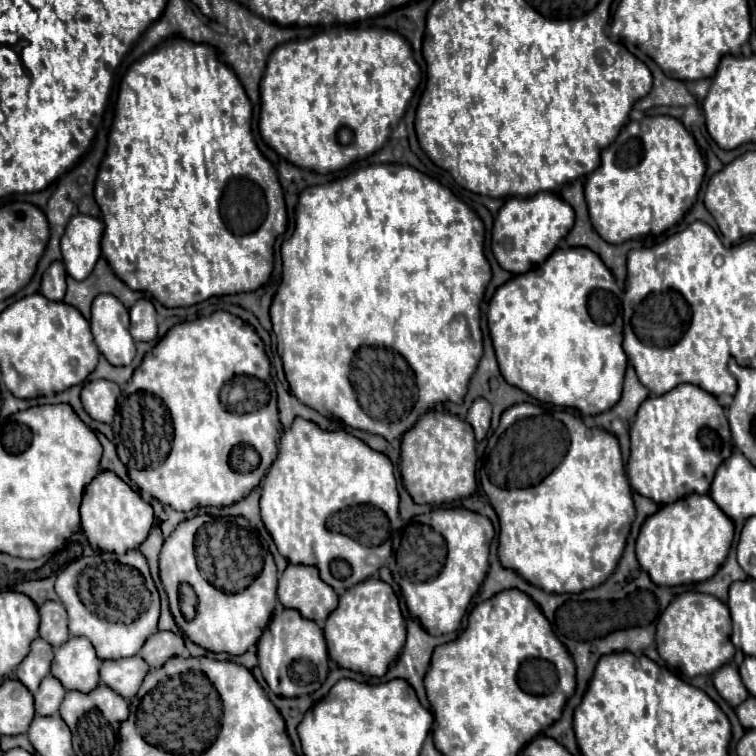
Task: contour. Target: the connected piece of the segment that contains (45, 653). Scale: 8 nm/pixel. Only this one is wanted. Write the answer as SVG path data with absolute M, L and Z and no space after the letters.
M36 638L30 644L28 656L16 668L16 680L20 680L34 694L38 690L42 678L50 672L52 656L54 656L54 650L50 648L50 644L46 644L42 638Z

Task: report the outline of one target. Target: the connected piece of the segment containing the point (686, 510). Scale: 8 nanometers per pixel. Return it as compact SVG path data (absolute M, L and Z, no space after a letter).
M690 494L682 500L676 500L674 504L662 506L654 516L650 516L636 540L636 556L642 568L650 574L650 580L658 586L680 586L680 584L696 584L710 580L716 570L722 566L722 562L728 556L730 544L734 538L734 524L732 520L710 500L708 494Z

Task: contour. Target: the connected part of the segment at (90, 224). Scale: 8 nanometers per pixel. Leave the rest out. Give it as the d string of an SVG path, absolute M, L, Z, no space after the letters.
M78 214L70 220L62 236L62 256L68 276L74 280L84 280L90 276L100 258L102 234L104 224L98 218Z

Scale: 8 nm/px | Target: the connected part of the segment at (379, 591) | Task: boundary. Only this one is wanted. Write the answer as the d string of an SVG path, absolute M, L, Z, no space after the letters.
M370 578L350 588L350 592L344 592L338 608L324 624L324 638L328 644L328 654L338 666L364 676L384 676L390 662L398 658L406 642L406 626L392 586L380 578Z

